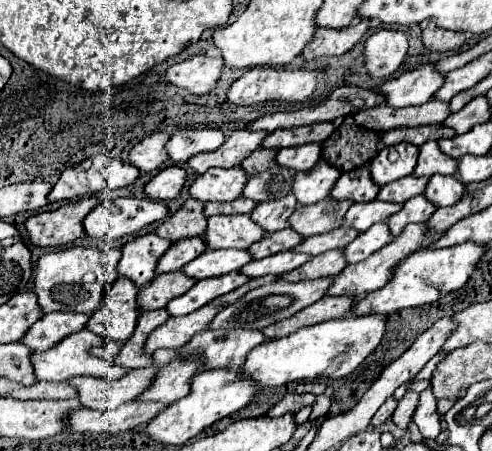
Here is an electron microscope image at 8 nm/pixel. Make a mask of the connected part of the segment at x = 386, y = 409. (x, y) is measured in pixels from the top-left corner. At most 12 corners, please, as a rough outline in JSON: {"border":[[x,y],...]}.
{"border":[[394,397],[382,403],[376,411],[372,425],[380,427],[390,419],[398,401]]}

